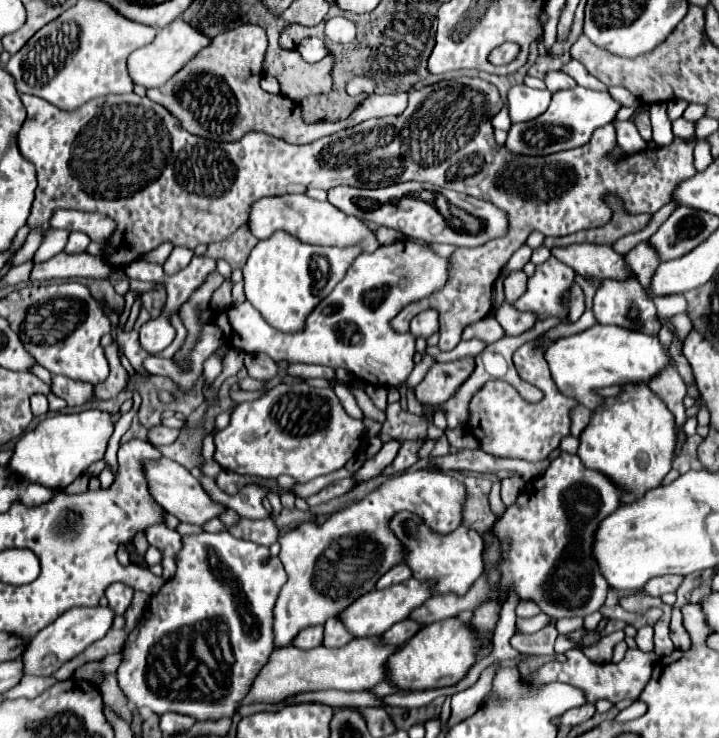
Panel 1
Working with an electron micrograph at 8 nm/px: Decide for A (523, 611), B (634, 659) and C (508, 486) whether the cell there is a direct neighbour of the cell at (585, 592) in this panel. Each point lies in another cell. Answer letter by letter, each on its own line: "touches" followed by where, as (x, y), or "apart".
A: touches (534, 602)
B: apart
C: touches (517, 495)

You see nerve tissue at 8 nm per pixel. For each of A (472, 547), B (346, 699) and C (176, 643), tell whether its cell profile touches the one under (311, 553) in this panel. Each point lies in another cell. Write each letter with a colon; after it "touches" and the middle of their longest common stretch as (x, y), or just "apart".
A: touches (422, 521)
B: apart
C: touches (277, 597)

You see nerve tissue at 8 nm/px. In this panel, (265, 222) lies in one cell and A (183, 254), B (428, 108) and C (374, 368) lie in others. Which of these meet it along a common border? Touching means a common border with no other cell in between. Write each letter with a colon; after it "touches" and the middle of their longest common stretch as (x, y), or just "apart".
A: apart
B: touches (270, 196)
C: touches (371, 251)

